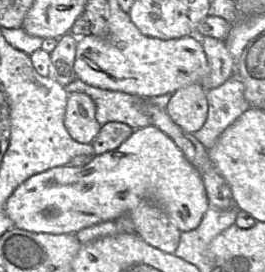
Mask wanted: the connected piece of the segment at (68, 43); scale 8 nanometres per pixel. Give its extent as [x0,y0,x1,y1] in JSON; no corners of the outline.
[49,33,79,87]

